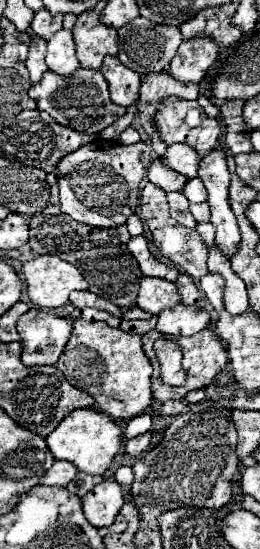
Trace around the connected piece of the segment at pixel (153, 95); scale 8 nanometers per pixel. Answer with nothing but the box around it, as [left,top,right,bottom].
[138,73,198,155]

